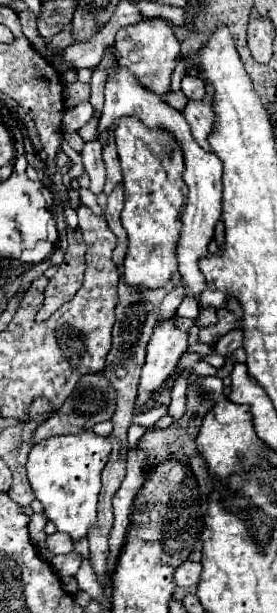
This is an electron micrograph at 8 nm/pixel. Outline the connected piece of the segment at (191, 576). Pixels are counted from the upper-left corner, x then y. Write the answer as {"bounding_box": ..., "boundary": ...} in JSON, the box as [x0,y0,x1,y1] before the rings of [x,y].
{"bounding_box":[175,561,201,587],"boundary":[[[185,561],[175,571],[175,583],[179,587],[197,585],[199,583],[199,577],[201,577],[201,563],[193,563],[193,561]]]}

